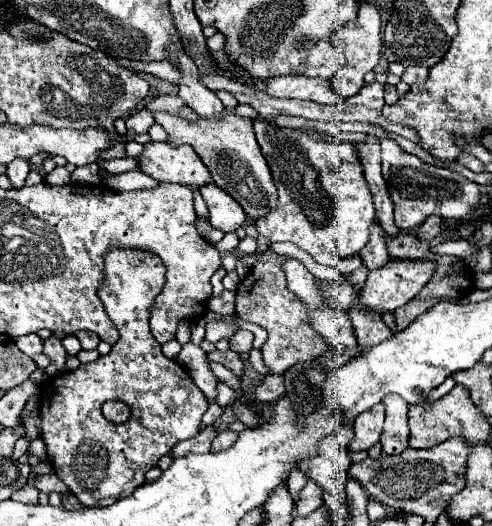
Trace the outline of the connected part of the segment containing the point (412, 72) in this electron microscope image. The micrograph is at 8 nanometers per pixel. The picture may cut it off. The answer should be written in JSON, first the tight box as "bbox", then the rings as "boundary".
{"bbox":[402,66,428,84],"boundary":[[[408,66],[404,76],[402,76],[402,82],[406,82],[406,84],[424,82],[426,78],[428,78],[428,68],[424,68],[424,66]]]}

